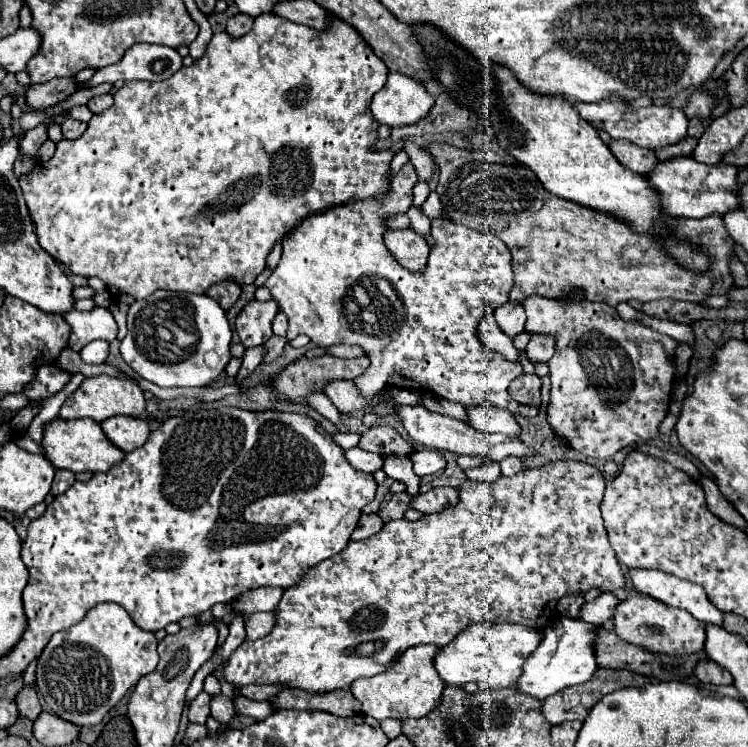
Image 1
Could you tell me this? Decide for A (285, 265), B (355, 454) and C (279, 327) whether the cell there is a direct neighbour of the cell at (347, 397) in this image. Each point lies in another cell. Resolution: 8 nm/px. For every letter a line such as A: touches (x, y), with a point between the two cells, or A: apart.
A: touches (362, 393)
B: apart
C: apart

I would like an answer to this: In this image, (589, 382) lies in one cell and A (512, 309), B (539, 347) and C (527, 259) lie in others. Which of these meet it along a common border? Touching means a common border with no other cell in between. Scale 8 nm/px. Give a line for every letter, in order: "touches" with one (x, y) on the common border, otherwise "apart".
A: touches (524, 315)
B: touches (552, 341)
C: touches (541, 295)

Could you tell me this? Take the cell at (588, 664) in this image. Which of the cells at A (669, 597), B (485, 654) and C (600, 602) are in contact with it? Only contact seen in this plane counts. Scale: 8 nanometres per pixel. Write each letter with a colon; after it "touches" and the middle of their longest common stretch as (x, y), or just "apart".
A: apart
B: touches (526, 658)
C: touches (587, 622)

